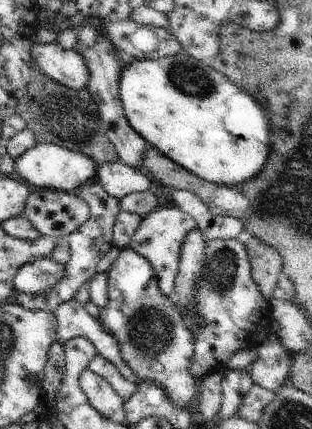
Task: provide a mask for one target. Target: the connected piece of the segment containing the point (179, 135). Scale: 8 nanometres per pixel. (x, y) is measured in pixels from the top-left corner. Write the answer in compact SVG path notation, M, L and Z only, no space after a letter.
M177 53L159 59L135 58L128 66L122 67L119 93L127 121L149 146L156 147L165 157L209 183L240 184L259 173L269 155L271 131L269 119L261 106L200 56L192 58Z

